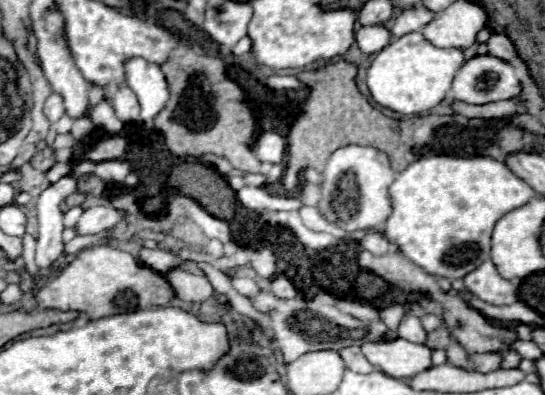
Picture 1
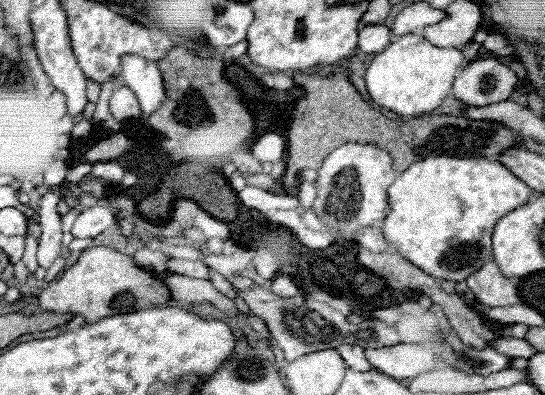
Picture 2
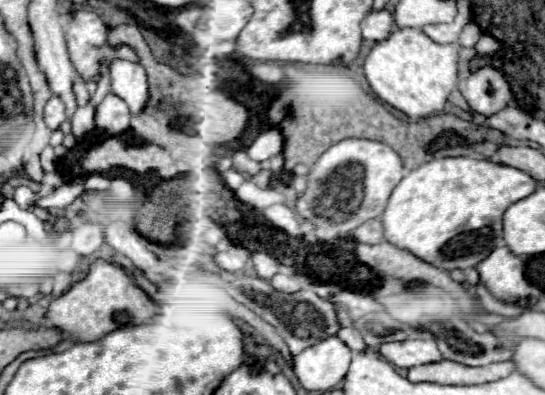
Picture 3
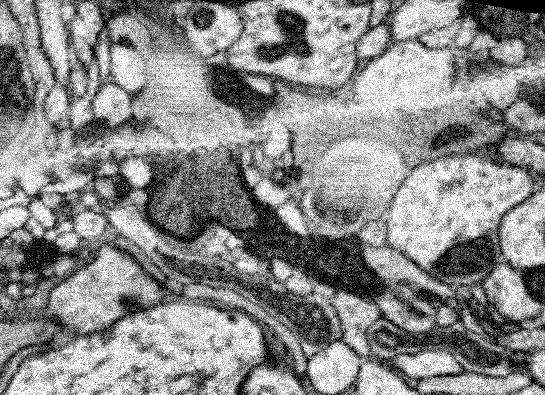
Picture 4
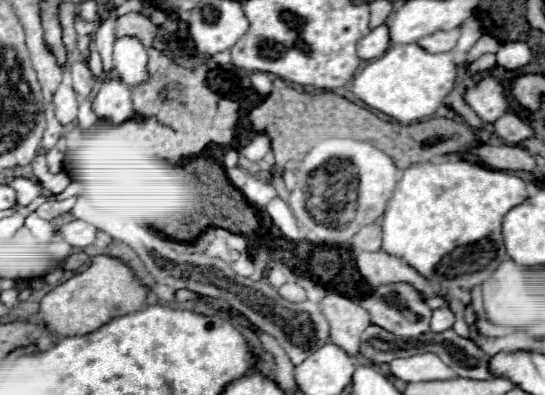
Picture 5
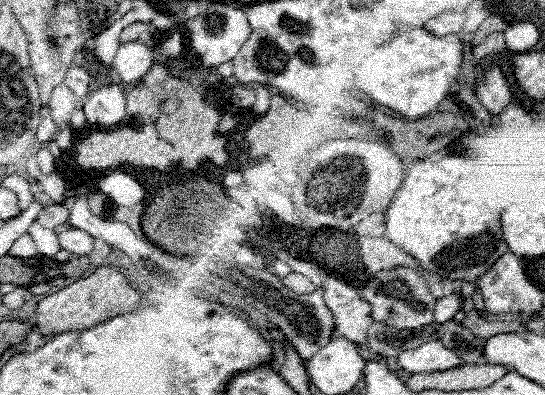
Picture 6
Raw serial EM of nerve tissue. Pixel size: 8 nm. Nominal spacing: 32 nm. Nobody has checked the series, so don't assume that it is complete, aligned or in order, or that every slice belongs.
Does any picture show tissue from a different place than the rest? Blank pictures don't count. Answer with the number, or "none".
none

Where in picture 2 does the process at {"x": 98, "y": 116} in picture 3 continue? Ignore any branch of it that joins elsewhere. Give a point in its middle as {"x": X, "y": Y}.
{"x": 124, "y": 108}

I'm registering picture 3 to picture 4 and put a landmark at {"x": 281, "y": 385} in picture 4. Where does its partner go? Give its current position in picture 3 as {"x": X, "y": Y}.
{"x": 266, "y": 387}

